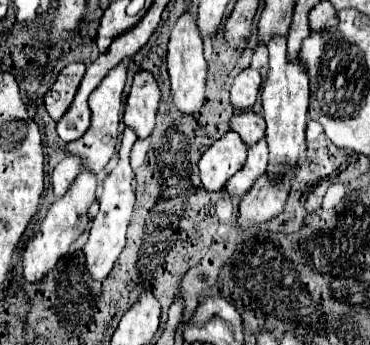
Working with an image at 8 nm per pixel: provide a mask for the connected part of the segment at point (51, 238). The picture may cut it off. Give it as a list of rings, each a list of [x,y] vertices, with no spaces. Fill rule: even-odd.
[[[83,170],[77,176],[77,180],[71,184],[71,188],[51,204],[45,220],[41,220],[39,234],[35,234],[29,240],[25,254],[23,254],[23,276],[27,282],[41,280],[57,264],[57,260],[69,250],[69,246],[85,232],[85,228],[89,224],[87,212],[95,200],[95,188],[97,188],[97,176],[89,170]]]

